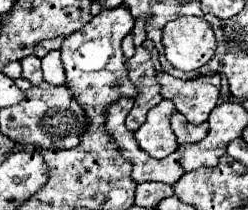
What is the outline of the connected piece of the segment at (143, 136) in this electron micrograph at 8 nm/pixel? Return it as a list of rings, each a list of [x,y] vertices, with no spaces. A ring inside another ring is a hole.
[[[164,99],[162,103],[150,109],[146,123],[134,133],[140,149],[152,155],[154,159],[164,159],[178,149],[176,135],[172,135],[172,129],[170,129],[172,111],[176,111],[174,103]]]

